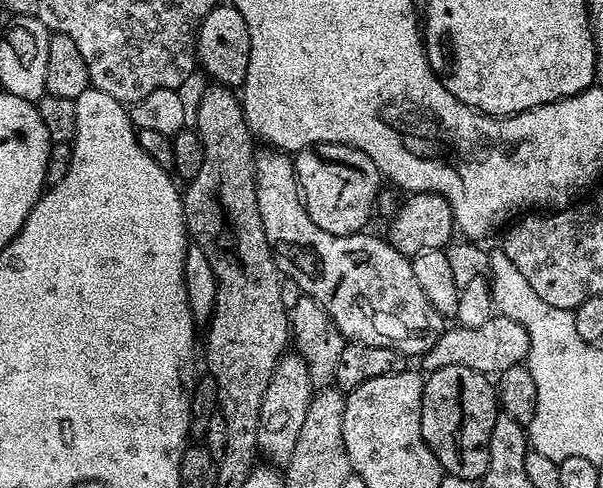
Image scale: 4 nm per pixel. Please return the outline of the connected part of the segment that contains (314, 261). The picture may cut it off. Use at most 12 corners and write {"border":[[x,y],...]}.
{"border":[[254,157],[281,274],[348,341],[409,359],[446,322],[383,236],[322,231],[295,160]]}

